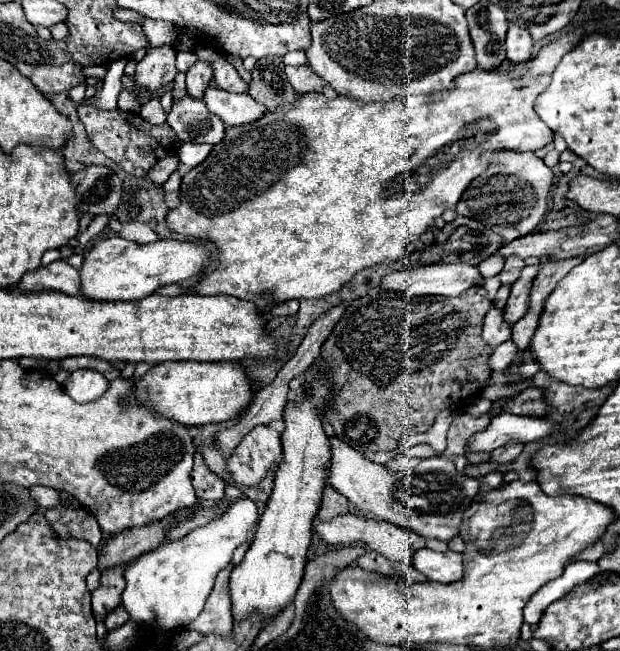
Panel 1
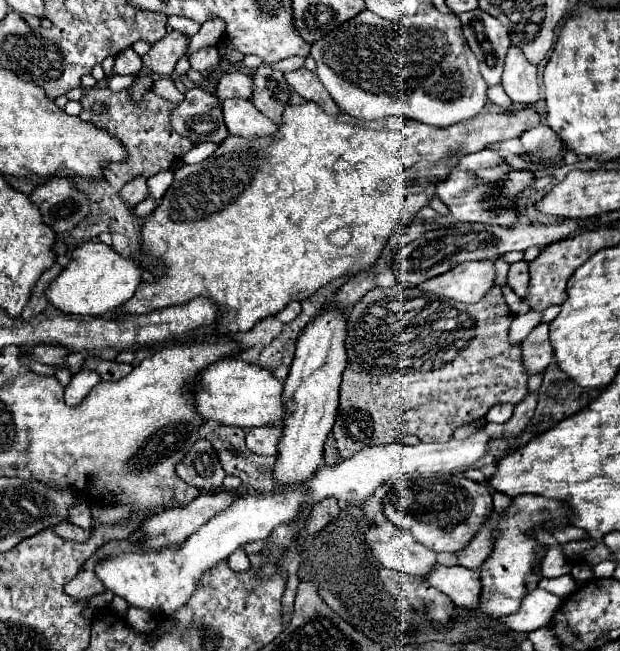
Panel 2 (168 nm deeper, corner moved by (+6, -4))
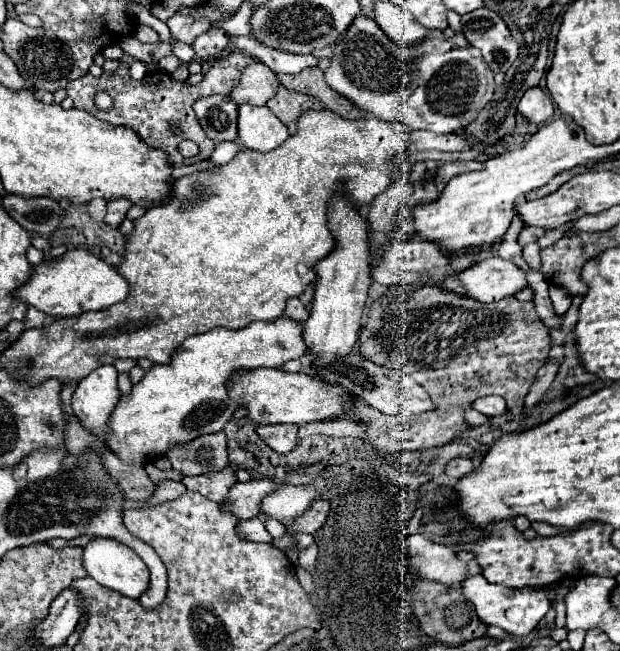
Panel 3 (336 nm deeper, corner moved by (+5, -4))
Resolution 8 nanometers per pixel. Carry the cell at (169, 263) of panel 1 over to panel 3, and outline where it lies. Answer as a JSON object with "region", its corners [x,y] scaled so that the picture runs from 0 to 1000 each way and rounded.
{"region":[[[119,381],[52,412],[48,427],[23,449],[23,458],[87,488],[113,488],[142,476],[165,476],[206,455],[206,433],[139,381]]]}

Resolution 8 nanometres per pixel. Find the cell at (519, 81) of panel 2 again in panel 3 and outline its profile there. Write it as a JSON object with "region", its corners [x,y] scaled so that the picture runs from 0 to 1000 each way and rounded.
{"region":[[[855,135],[835,157],[835,169],[852,187],[874,190],[894,178],[894,157],[871,135]]]}

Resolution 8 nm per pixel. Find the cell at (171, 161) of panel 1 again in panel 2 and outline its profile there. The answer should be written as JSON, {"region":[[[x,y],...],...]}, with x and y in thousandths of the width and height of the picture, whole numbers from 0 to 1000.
{"region":[[[215,273],[195,289],[195,301],[208,316],[221,316],[227,307],[240,301],[240,286],[234,283],[237,273]]]}

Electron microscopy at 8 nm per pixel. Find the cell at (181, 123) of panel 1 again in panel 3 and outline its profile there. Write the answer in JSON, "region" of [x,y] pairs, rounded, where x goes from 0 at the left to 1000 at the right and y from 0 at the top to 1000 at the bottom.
{"region":[[[335,147],[313,160],[313,172],[332,209],[345,218],[381,215],[384,209],[384,160],[371,147]]]}

